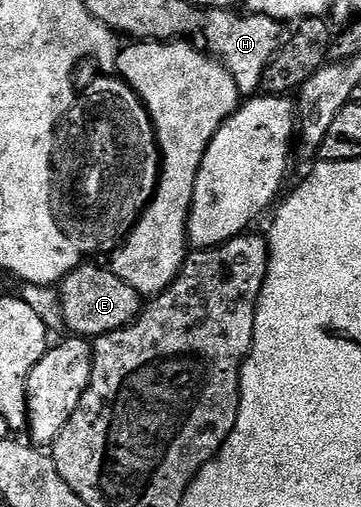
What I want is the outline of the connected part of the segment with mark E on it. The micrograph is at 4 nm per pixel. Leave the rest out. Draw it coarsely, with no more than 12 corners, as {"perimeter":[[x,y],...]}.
{"perimeter":[[112,269],[59,284],[65,326],[96,337],[134,323],[143,296]]}

